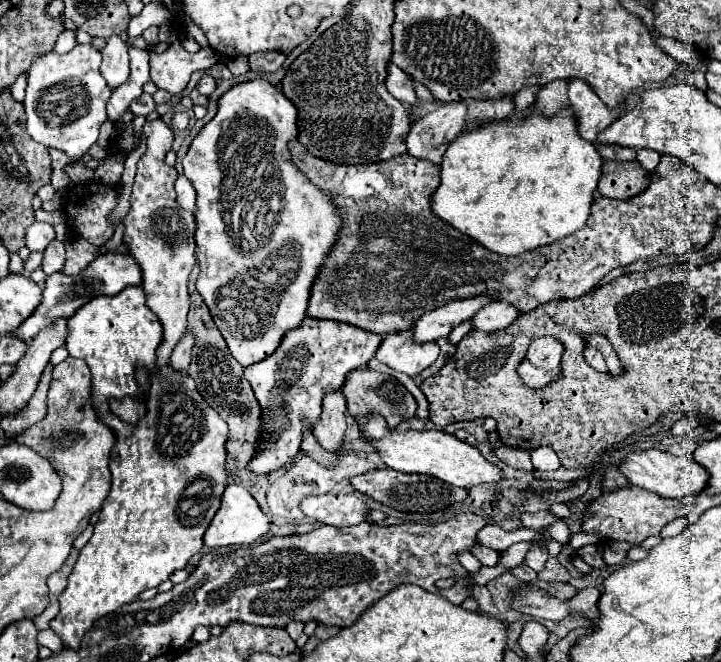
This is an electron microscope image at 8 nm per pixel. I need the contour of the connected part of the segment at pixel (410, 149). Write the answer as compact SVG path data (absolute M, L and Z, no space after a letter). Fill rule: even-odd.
M443 103L433 113L423 115L411 127L407 139L407 153L419 159L429 159L439 165L449 143L461 133L467 119L467 103Z

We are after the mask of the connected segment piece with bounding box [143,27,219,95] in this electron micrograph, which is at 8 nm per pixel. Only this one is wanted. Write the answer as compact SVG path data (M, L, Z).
M149 27L143 31L143 39L147 41L147 53L149 53L149 65L151 65L151 79L159 89L165 89L173 95L179 95L185 85L189 83L189 77L197 69L211 69L219 61L219 53L215 53L211 47L199 49L195 55L187 53L183 45L177 41L163 53L157 53L155 47L159 45L157 27Z

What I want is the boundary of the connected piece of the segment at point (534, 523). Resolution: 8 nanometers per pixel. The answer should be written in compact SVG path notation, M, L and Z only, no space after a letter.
M537 511L537 513L525 513L525 515L521 515L521 521L523 521L523 527L541 531L541 529L549 527L551 523L559 521L559 517L553 515L551 511Z

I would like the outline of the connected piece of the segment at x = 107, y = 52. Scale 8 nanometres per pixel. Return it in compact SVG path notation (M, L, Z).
M119 35L107 37L103 49L103 65L101 73L107 79L109 87L115 89L117 85L125 83L129 79L129 47Z

